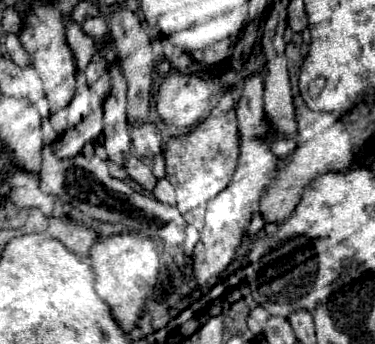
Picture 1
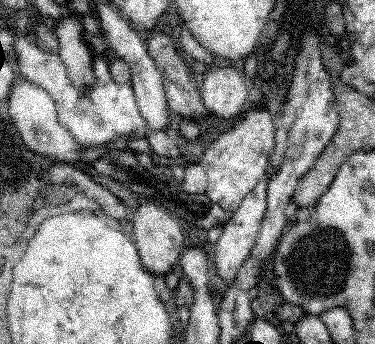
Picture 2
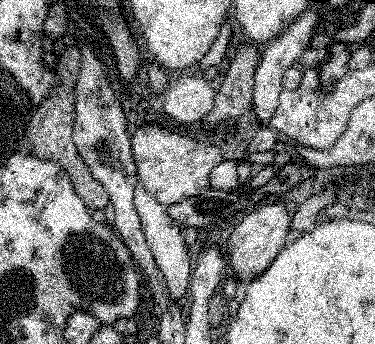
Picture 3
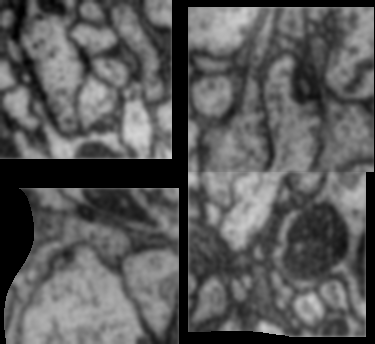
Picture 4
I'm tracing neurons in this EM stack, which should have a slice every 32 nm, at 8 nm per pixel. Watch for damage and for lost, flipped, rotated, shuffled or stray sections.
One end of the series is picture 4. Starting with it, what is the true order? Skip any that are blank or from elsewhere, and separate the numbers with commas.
4, 1, 2, 3

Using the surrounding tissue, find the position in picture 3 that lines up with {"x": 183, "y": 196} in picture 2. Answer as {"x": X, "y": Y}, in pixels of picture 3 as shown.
{"x": 236, "y": 194}

